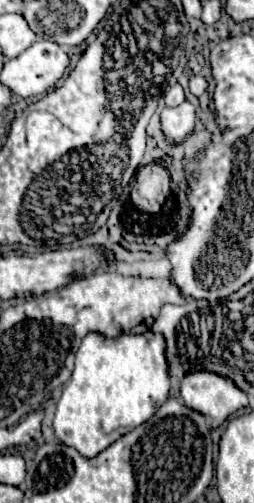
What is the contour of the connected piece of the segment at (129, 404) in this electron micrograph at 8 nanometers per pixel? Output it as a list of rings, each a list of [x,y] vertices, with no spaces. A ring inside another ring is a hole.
[[[90,333],[84,337],[78,353],[74,371],[62,391],[60,401],[56,403],[52,429],[56,439],[62,445],[74,447],[82,457],[96,457],[108,445],[118,441],[124,433],[130,433],[134,427],[142,425],[156,413],[160,405],[168,399],[170,375],[164,357],[164,337],[158,333],[140,333],[140,335],[120,335],[118,339],[108,339],[100,333]]]

